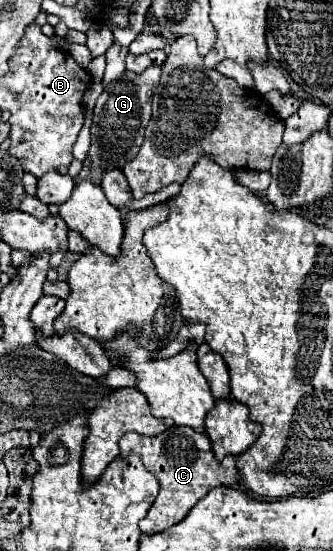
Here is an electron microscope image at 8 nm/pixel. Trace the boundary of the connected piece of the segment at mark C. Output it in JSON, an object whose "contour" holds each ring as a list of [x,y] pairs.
{"contour":[[[171,427],[155,437],[145,437],[135,431],[127,433],[119,441],[121,455],[139,455],[145,459],[147,469],[155,469],[155,477],[159,477],[159,493],[147,513],[147,517],[139,523],[141,533],[153,535],[159,531],[165,531],[167,527],[179,523],[193,505],[205,497],[213,487],[229,487],[237,481],[237,469],[235,469],[235,457],[225,457],[223,461],[217,461],[213,457],[211,441],[207,435],[201,435],[199,431],[191,427]]]}

